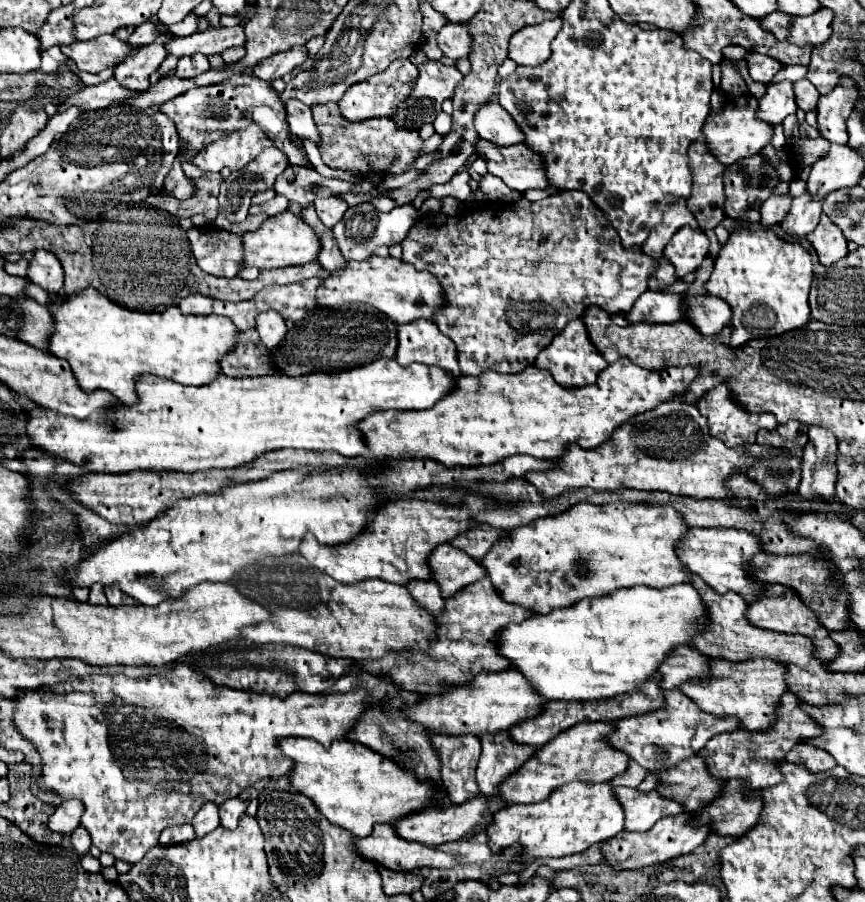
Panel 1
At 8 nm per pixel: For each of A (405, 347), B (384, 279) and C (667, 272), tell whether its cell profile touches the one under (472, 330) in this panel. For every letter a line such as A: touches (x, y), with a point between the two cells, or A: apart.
A: touches (453, 342)
B: touches (436, 279)
C: touches (652, 274)

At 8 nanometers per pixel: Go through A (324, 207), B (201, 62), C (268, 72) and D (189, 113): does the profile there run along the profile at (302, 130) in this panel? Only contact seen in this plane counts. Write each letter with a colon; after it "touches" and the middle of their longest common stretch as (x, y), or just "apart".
A: apart
B: apart
C: apart
D: touches (286, 118)

